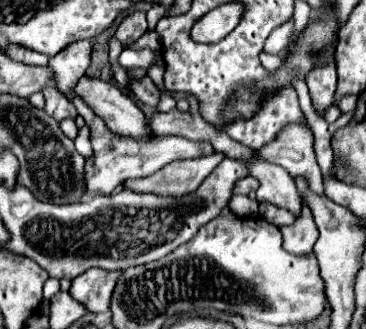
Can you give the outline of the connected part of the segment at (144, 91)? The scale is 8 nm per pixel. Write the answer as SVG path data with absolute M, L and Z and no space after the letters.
M148 76L144 80L140 80L140 82L132 80L132 86L130 88L132 88L136 100L140 100L142 104L146 104L150 108L156 108L158 106L158 102L160 102L160 90L156 88L156 84Z

